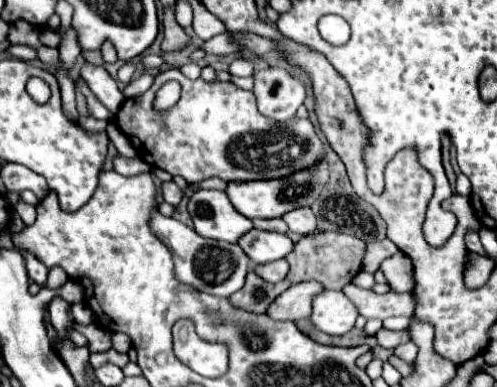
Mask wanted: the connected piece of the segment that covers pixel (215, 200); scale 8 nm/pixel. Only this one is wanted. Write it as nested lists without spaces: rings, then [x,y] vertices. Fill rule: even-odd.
[[[200,189],[188,199],[188,211],[198,235],[236,243],[252,229],[252,221],[240,215],[224,191]]]

